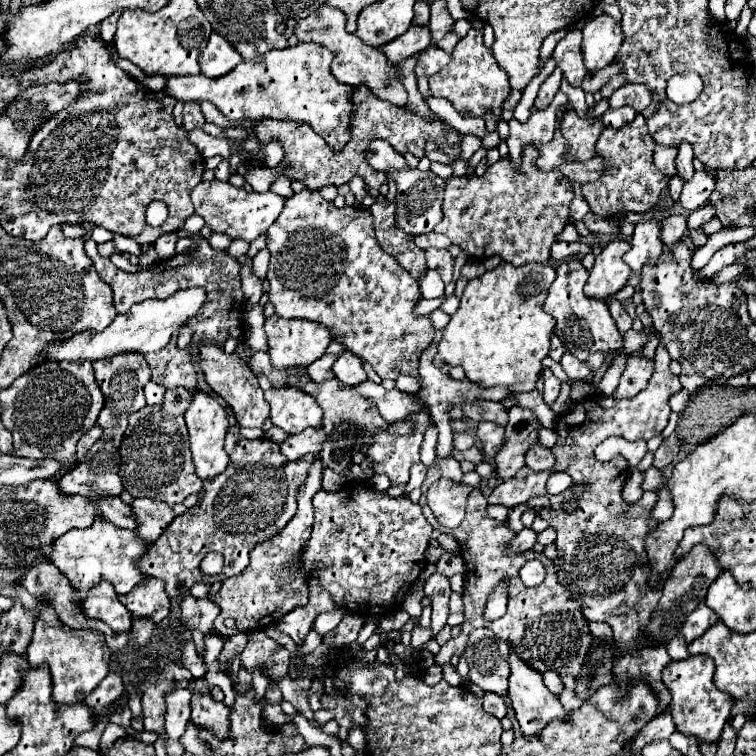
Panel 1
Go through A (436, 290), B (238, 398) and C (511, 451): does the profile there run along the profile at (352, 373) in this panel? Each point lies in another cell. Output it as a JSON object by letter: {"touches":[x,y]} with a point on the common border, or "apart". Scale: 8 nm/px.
{"A":"apart","B":"apart","C":"apart"}

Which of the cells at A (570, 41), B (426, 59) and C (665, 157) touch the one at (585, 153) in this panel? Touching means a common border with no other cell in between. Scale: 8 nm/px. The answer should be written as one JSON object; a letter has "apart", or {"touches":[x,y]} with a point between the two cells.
{"A":"apart","B":"apart","C":"apart"}

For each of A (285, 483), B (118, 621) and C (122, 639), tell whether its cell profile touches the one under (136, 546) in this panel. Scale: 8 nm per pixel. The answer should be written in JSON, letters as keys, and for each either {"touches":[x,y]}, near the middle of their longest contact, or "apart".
{"A":{"touches":[140,559]},"B":{"touches":[98,583]},"C":{"touches":[66,578]}}

